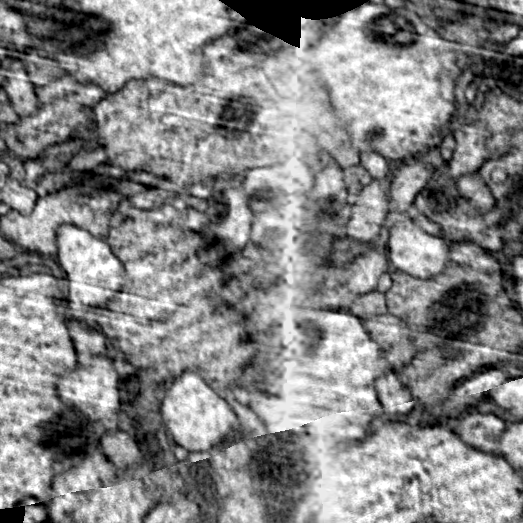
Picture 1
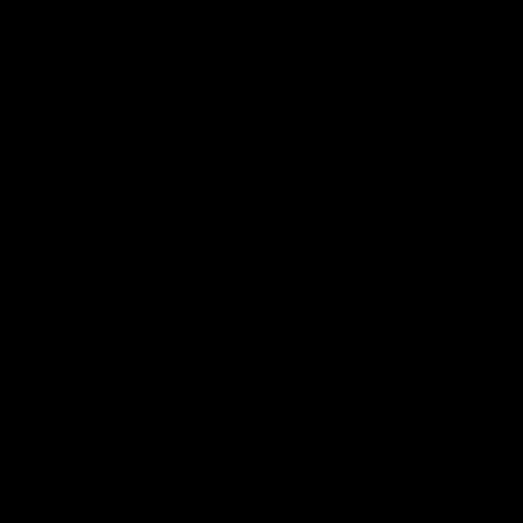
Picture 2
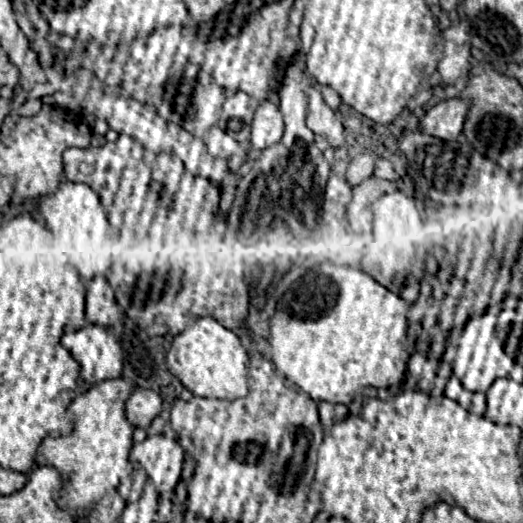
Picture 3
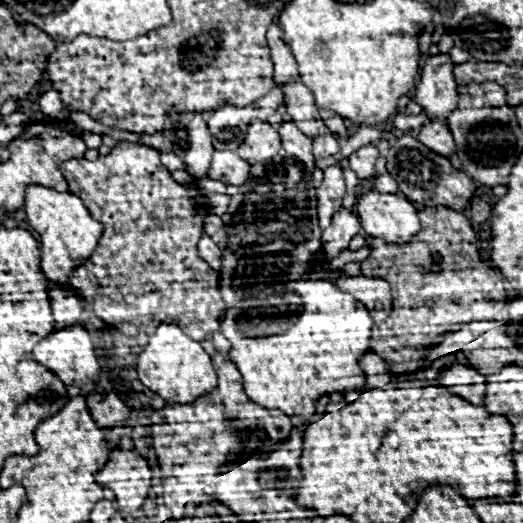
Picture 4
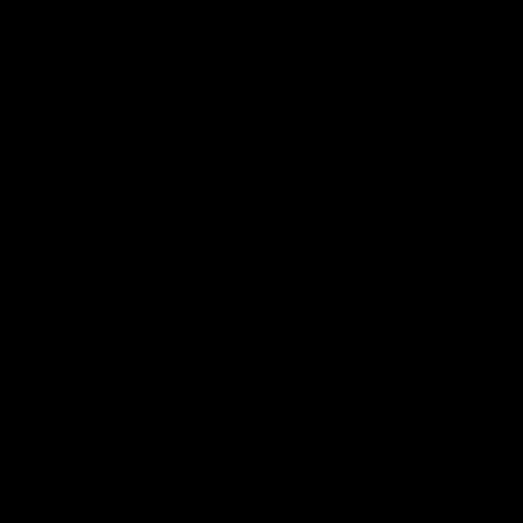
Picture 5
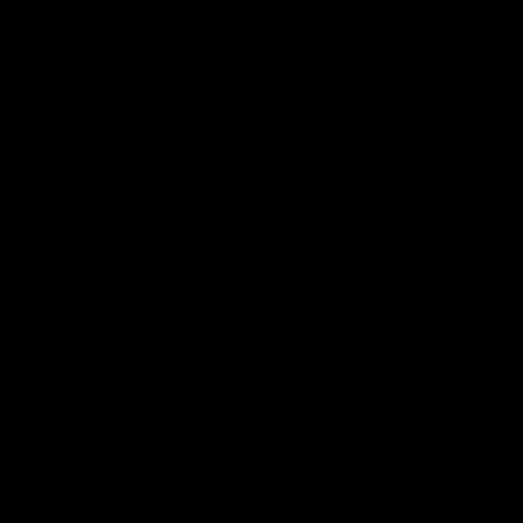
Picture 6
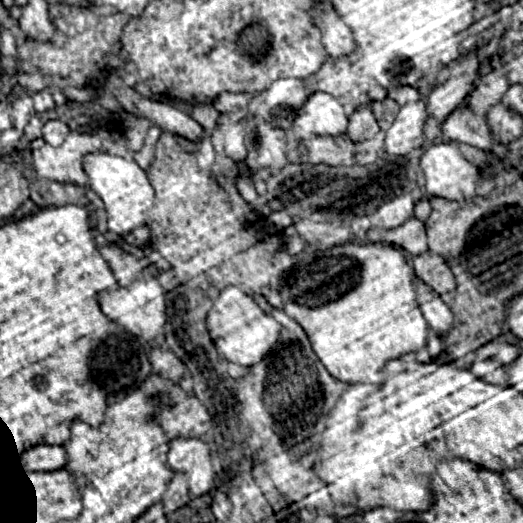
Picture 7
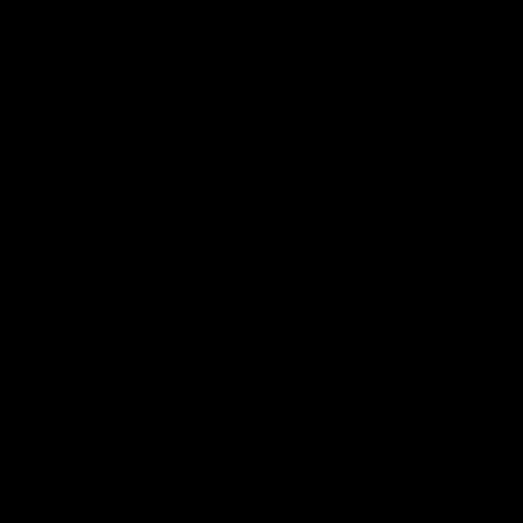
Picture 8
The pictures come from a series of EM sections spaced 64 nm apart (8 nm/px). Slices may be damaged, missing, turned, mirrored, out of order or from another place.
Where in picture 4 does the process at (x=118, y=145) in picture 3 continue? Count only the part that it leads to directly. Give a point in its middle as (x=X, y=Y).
(x=146, y=272)

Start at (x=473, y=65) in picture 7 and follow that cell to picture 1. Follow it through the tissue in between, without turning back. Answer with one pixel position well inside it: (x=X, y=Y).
(x=412, y=179)

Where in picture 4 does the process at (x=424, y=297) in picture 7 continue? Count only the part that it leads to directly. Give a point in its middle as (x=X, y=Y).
(x=378, y=373)

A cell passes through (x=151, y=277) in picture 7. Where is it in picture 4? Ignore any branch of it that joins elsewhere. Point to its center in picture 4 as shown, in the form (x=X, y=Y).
(x=68, y=352)

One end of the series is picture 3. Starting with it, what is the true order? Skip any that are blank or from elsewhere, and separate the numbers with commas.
3, 4, 1, 7

